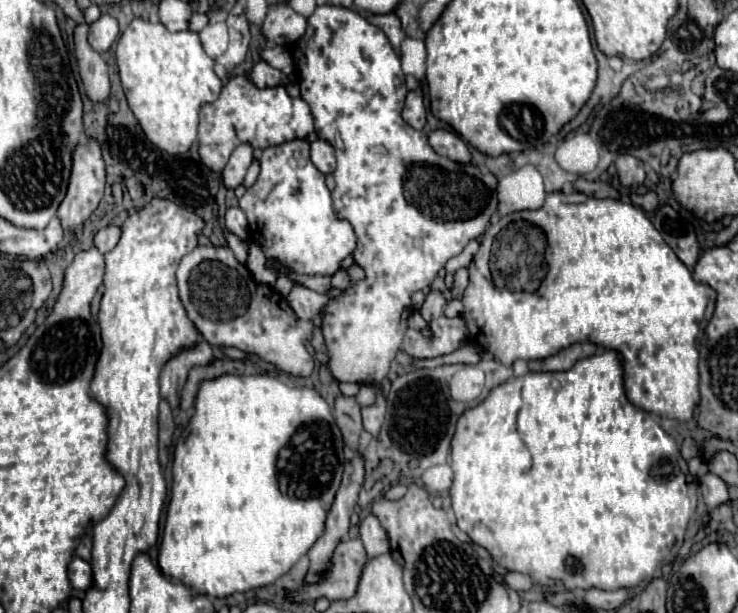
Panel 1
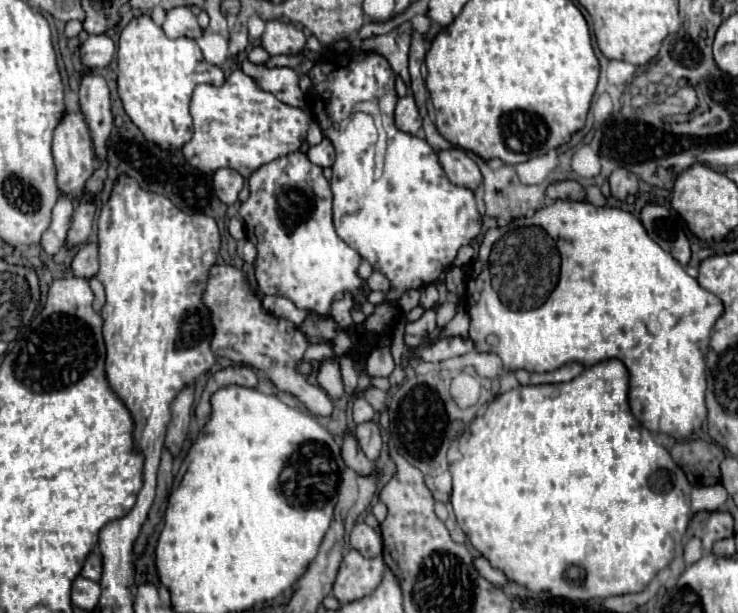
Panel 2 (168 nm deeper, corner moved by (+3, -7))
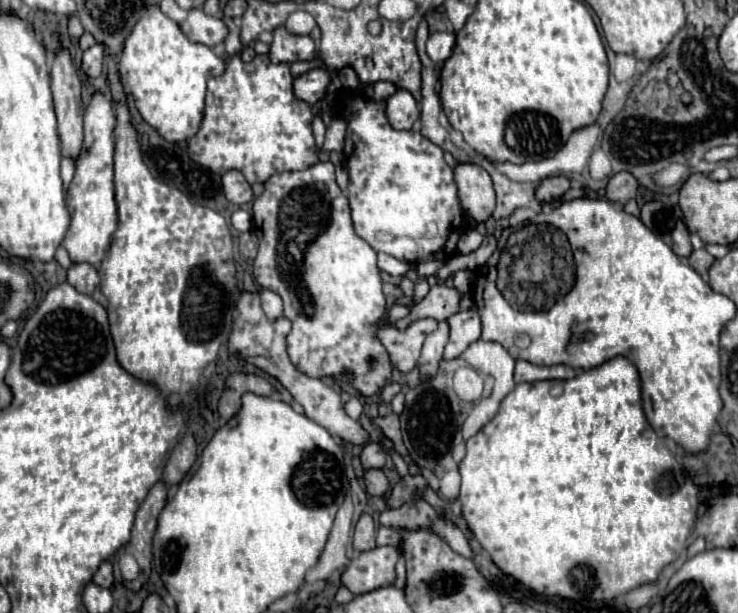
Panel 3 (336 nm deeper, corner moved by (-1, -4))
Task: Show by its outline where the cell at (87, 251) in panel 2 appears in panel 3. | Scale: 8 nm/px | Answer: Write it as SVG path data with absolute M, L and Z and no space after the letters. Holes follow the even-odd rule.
M74 263L68 269L68 283L74 285L80 293L92 295L94 287L100 283L100 275L90 263Z

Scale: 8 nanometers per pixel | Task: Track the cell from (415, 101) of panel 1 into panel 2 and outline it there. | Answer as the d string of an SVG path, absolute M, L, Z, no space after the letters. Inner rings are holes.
M408 94L404 98L398 98L396 126L398 126L398 130L408 132L408 134L416 134L418 128L422 126L422 118L418 114L418 108L416 108L416 102L414 102L412 94Z

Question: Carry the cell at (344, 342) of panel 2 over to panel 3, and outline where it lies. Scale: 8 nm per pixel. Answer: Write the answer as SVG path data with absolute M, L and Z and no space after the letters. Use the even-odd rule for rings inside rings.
M430 317L414 321L406 331L398 331L394 325L380 325L380 327L376 325L376 339L390 353L392 365L398 371L408 373L416 367L426 335L432 333L436 327L438 327L438 321Z

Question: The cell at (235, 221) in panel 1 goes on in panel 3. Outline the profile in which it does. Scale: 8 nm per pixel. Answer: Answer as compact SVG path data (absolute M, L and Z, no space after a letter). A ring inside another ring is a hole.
M238 209L238 211L232 215L232 225L234 225L240 233L248 231L248 229L250 229L250 225L252 225L252 217L250 217L250 213L246 213L246 211Z

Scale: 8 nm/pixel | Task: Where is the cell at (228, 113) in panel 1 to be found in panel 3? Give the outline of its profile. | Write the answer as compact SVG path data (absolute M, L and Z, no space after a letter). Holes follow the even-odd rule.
M234 55L228 61L224 75L208 81L204 119L198 133L188 141L188 155L192 161L218 175L236 169L250 185L264 183L274 173L304 169L306 165L318 163L312 135L312 107L294 97L290 63L272 63L268 55L256 55L250 63L244 63L238 55Z

